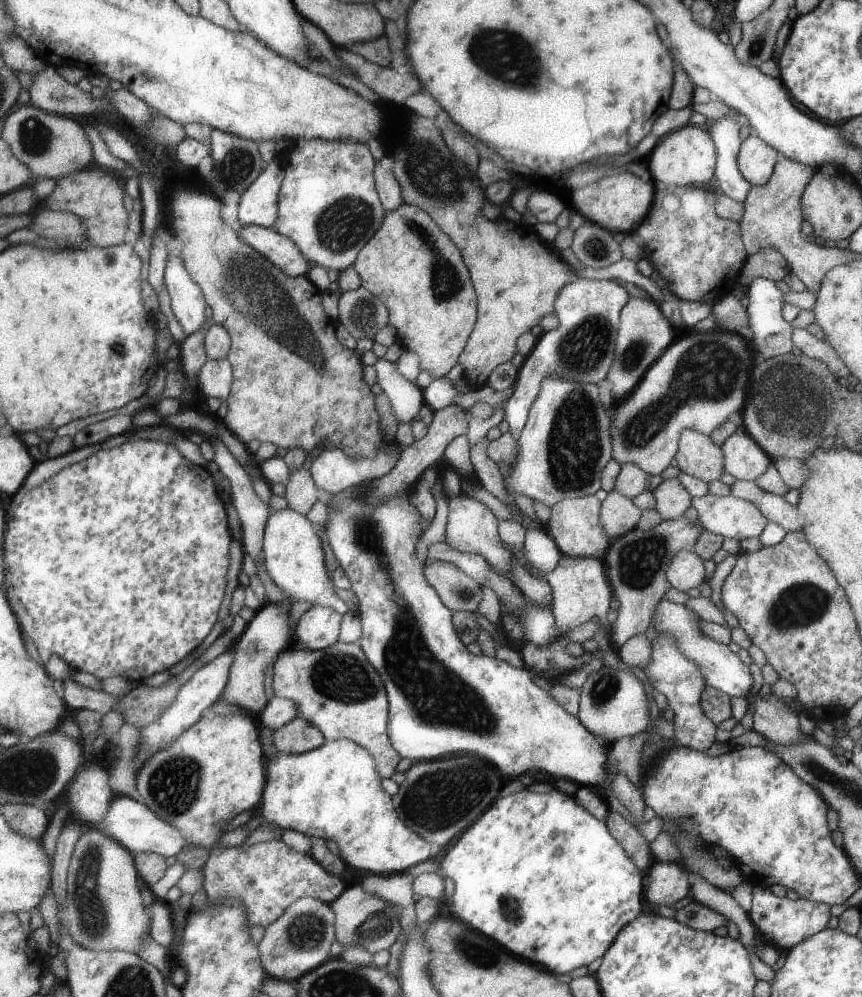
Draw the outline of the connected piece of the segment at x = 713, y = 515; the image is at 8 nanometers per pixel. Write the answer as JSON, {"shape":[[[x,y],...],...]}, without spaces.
{"shape":[[[706,493],[701,497],[693,497],[691,506],[697,510],[704,529],[726,538],[731,536],[738,541],[759,536],[769,523],[755,504],[731,494],[715,497]]]}

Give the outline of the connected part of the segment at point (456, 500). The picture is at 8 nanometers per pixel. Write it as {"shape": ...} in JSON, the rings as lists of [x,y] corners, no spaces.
{"shape":[[[463,491],[449,500],[449,513],[445,531],[445,542],[461,553],[481,554],[492,569],[498,572],[511,571],[513,552],[504,548],[500,538],[498,523],[500,520],[484,505],[468,497]]]}

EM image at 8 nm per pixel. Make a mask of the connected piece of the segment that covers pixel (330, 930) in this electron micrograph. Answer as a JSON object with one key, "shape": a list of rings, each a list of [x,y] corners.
{"shape":[[[302,897],[294,901],[272,925],[265,928],[264,936],[257,947],[268,976],[296,981],[329,959],[328,952],[334,941],[335,914],[331,906],[312,897]]]}

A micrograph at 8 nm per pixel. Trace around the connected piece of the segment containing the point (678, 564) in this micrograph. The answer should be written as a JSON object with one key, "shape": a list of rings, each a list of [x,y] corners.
{"shape":[[[681,550],[672,559],[666,574],[671,586],[686,592],[704,582],[704,560],[692,551]]]}

